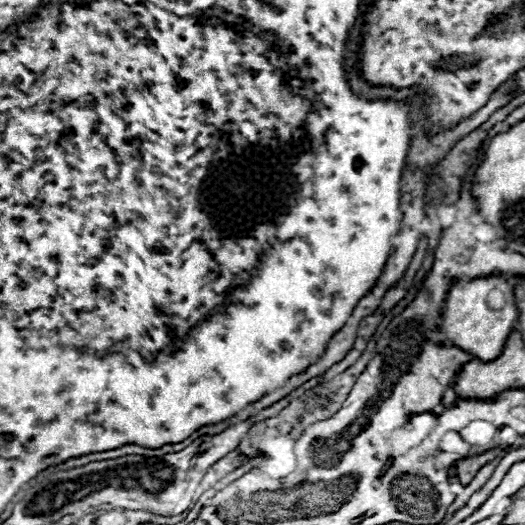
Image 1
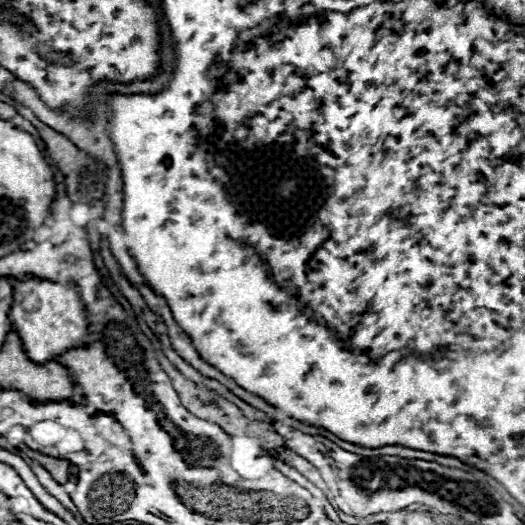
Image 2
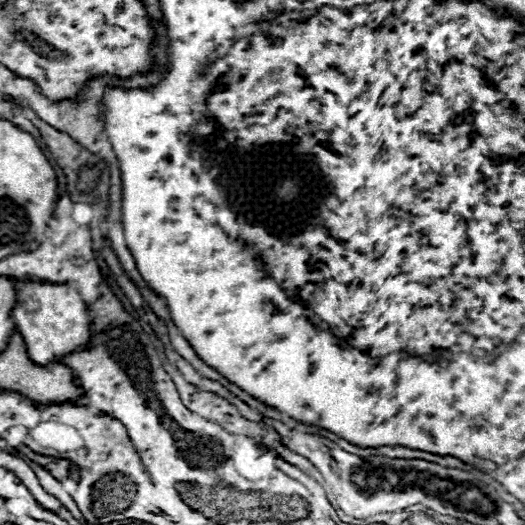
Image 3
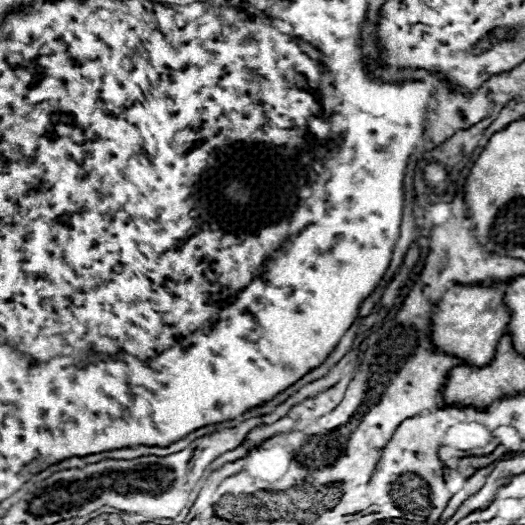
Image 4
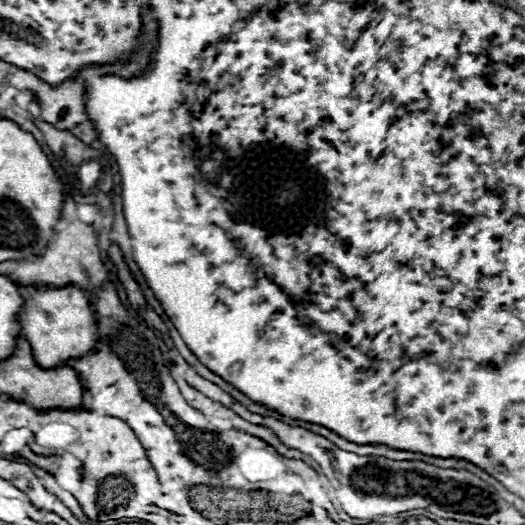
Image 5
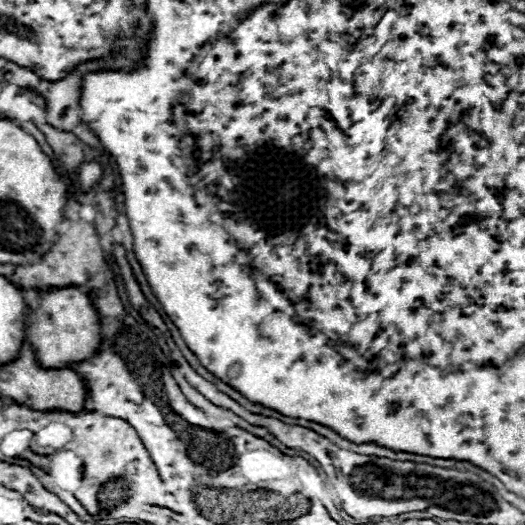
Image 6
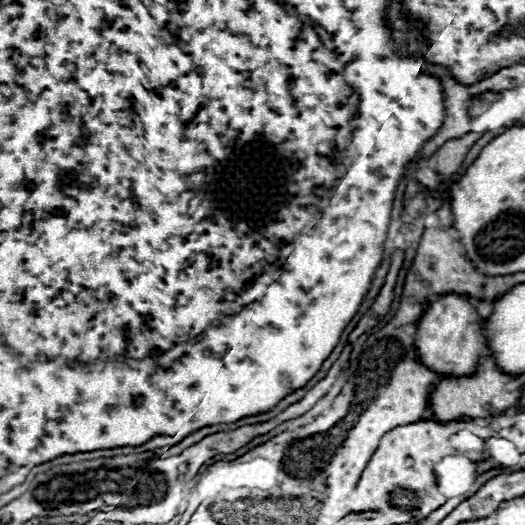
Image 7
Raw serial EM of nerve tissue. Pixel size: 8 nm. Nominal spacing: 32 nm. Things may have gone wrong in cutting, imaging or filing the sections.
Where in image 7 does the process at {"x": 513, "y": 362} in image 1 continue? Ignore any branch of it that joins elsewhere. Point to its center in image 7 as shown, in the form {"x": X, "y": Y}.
{"x": 489, "y": 392}

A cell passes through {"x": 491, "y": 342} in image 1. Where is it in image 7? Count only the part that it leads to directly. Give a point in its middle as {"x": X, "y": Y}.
{"x": 449, "y": 340}

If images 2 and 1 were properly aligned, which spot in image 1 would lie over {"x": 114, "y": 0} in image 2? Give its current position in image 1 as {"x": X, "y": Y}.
{"x": 410, "y": 0}

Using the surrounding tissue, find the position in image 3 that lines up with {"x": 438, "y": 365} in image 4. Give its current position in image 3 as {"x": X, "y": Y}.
{"x": 86, "y": 365}

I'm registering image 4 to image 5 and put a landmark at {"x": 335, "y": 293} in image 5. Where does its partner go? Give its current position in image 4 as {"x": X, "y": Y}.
{"x": 189, "y": 293}

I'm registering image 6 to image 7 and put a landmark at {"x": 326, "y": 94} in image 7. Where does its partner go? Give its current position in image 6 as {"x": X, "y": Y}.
{"x": 203, "y": 101}

